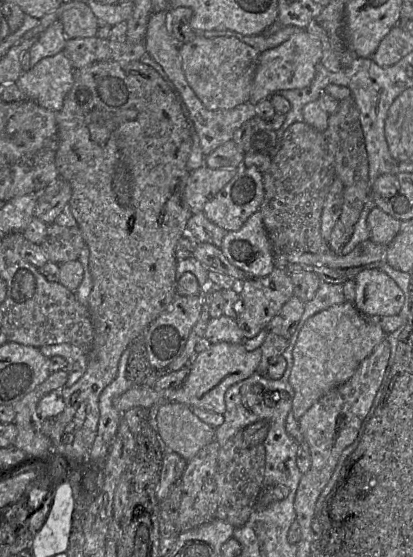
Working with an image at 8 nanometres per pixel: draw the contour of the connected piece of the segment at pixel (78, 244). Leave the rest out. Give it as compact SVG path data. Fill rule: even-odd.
M49 224L40 247L48 261L58 265L78 260L85 246L81 231L77 226L66 227Z

